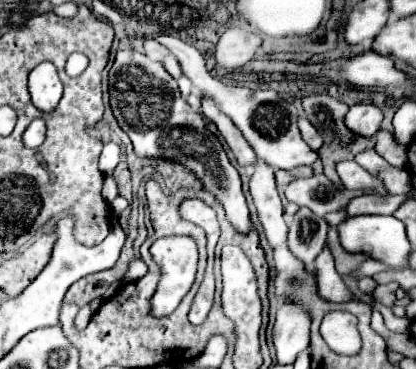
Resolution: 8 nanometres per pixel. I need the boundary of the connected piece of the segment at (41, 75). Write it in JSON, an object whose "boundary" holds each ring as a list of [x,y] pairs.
{"boundary":[[[42,61],[32,69],[28,79],[32,103],[42,111],[52,111],[62,97],[62,81],[58,79],[56,67],[50,61]]]}

